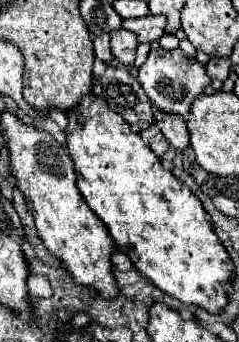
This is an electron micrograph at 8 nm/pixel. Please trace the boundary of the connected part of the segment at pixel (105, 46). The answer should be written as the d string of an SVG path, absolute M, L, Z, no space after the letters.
M109 35L95 37L93 45L95 45L95 55L97 55L101 61L105 61L105 63L111 63L113 55L111 55L111 49L109 49Z

